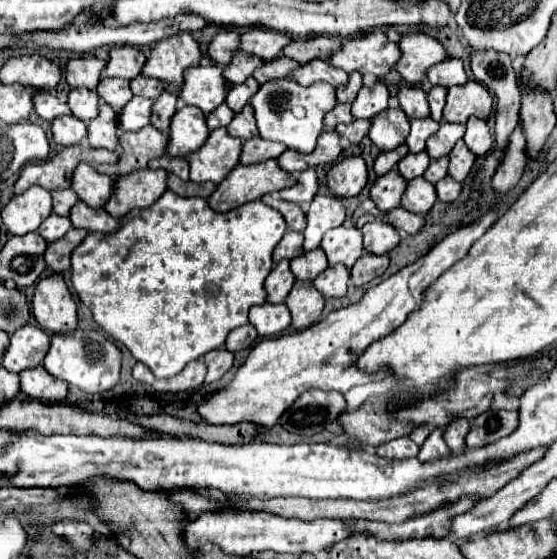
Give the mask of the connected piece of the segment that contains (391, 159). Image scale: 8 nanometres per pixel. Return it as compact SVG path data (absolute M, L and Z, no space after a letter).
M406 144L398 146L398 148L390 150L390 152L382 152L382 154L376 158L376 162L374 162L374 172L376 172L378 176L384 176L384 174L390 172L392 168L396 168L396 164L398 164L406 154L408 154Z

